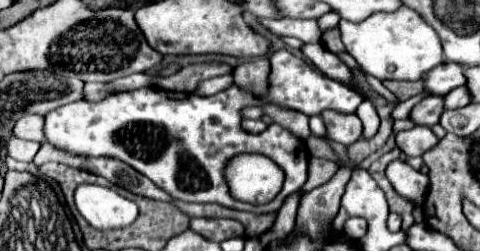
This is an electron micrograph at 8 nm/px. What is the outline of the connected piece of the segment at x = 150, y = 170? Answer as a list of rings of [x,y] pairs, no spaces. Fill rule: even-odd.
[[[236,84],[214,96],[138,88],[114,92],[96,102],[80,98],[72,104],[58,106],[44,116],[44,134],[56,150],[76,156],[106,156],[132,166],[176,200],[216,202],[234,210],[272,214],[278,212],[288,194],[298,192],[304,186],[308,150],[302,140],[278,126],[268,126],[260,134],[244,132],[240,128],[240,110],[260,102],[262,100],[244,94]],[[240,152],[260,152],[284,170],[284,186],[272,202],[246,204],[230,196],[222,178],[222,168],[228,158]]]

